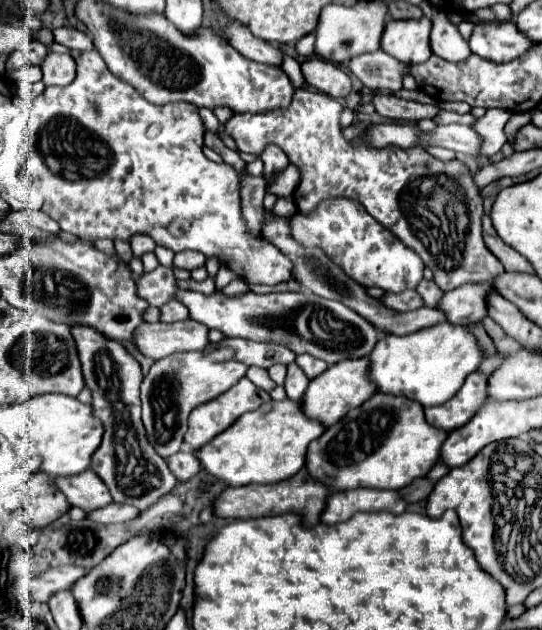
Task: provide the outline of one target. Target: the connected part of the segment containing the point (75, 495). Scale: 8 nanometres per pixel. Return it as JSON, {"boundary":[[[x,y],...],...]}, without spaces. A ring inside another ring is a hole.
{"boundary":[[[89,468],[77,476],[71,476],[71,478],[59,476],[59,478],[55,478],[55,484],[67,496],[71,506],[79,506],[87,514],[91,510],[99,510],[113,502],[111,492],[107,490],[105,482]]]}

